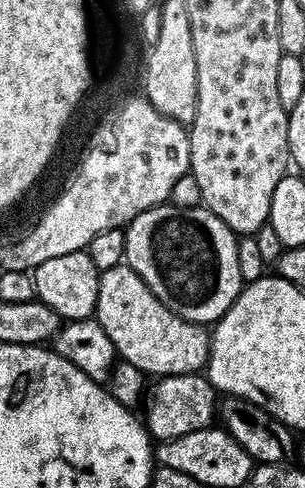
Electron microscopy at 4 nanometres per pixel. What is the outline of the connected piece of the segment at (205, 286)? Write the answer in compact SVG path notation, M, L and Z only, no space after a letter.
M160 205L145 209L125 228L125 263L181 318L214 325L233 305L245 284L237 269L239 239L206 207Z

